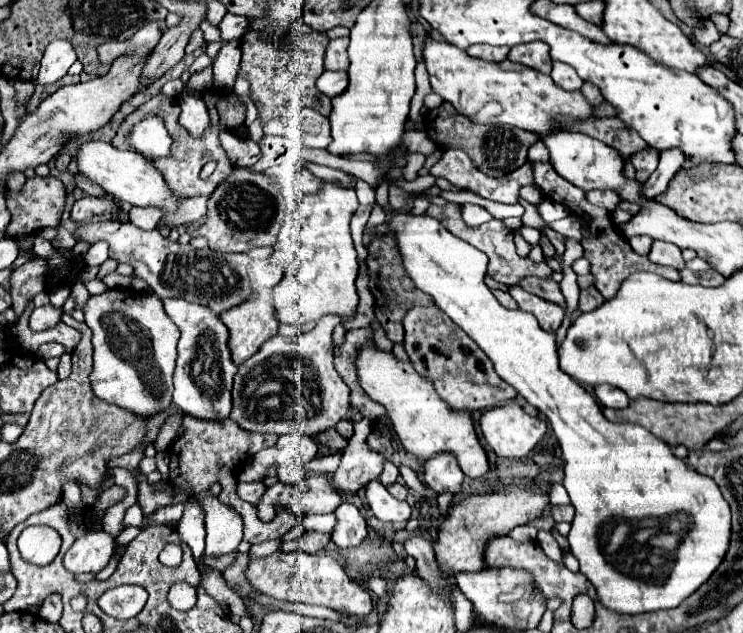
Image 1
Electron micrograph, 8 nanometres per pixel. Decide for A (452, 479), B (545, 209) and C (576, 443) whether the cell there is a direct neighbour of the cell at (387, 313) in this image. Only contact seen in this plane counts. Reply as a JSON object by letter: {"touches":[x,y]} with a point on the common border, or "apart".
{"A":"apart","B":"apart","C":{"touches":[407,274]}}

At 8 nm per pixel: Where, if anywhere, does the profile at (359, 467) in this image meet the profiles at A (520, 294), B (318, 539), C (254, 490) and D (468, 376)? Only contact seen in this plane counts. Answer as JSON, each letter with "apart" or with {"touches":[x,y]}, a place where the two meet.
{"A":"apart","B":"apart","C":"apart","D":"apart"}

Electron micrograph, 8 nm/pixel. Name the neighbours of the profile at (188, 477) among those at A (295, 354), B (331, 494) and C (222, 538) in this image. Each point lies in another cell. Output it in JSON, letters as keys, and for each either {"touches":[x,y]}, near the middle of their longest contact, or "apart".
{"A":{"touches":[242,427]},"B":{"touches":[276,513]},"C":{"touches":[236,512]}}

